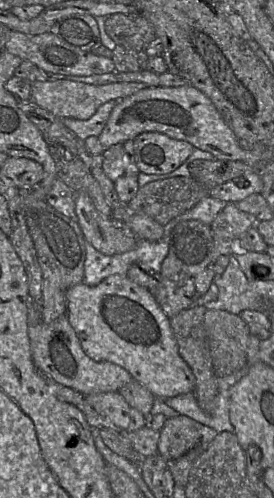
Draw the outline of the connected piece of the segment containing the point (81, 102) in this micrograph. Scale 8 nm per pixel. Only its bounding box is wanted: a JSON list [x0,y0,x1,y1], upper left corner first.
[31,79,147,120]

